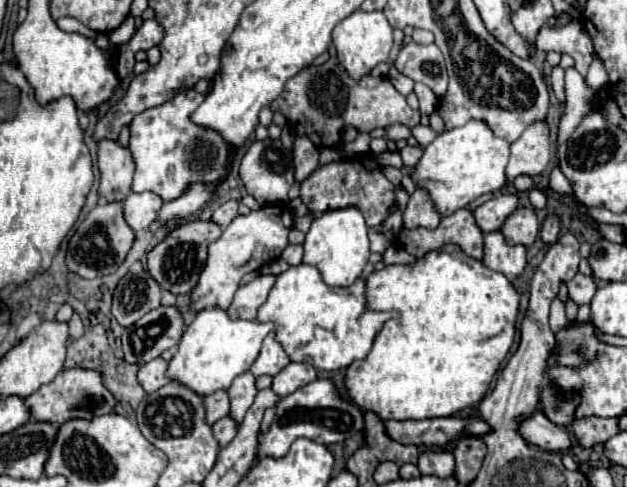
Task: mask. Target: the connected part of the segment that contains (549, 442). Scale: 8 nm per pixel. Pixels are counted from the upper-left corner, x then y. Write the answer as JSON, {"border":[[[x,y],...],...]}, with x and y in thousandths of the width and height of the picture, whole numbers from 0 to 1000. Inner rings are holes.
{"border":[[[856,848],[847,860],[837,860],[828,885],[844,910],[869,926],[904,926],[914,914],[907,885],[879,869],[866,848]]]}

